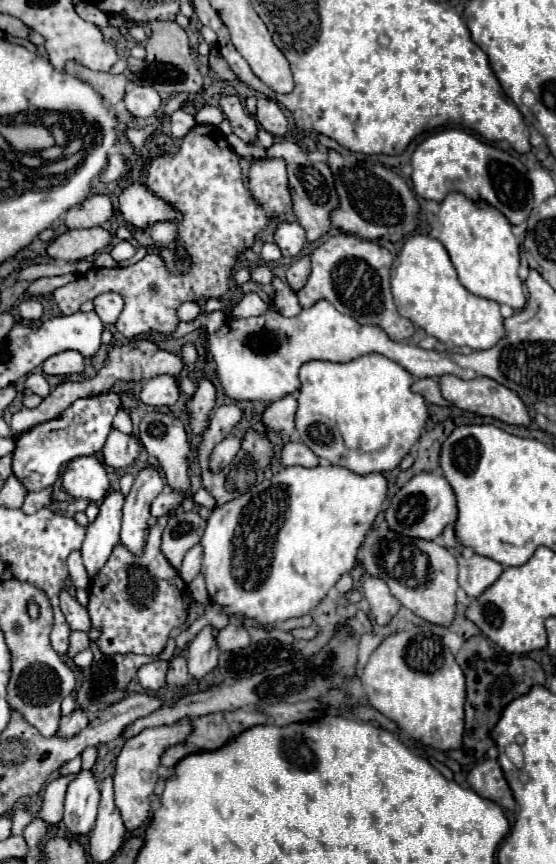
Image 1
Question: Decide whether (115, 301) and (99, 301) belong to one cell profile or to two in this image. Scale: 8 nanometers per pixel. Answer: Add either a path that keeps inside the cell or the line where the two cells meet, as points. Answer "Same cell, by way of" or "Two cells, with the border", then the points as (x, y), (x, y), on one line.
Same cell, by way of (118, 302), (115, 308)

